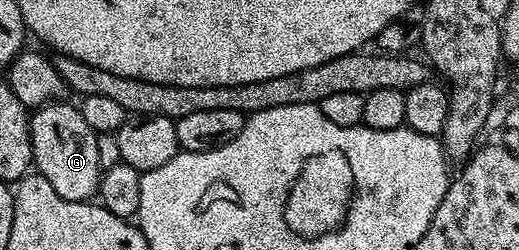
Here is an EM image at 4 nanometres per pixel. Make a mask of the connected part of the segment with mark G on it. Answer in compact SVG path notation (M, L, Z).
M69 103L44 104L30 115L29 137L33 147L33 164L40 176L47 178L47 182L51 182L51 186L55 186L55 194L59 194L59 198L88 201L98 195L101 186L103 169L99 166L98 133L93 132L91 126L87 126L80 107L76 103Z

